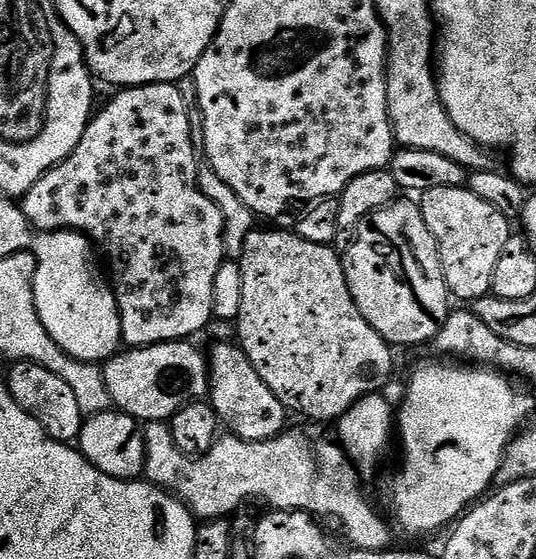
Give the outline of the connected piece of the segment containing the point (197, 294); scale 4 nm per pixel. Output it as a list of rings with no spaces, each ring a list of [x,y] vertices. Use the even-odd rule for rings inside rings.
[[[144,83],[141,87],[127,87],[116,92],[117,96],[106,105],[105,108],[98,110],[94,118],[89,120],[87,129],[83,133],[83,137],[79,141],[79,145],[72,151],[68,157],[59,164],[58,167],[53,167],[47,174],[39,181],[35,181],[35,185],[29,192],[20,200],[19,206],[23,214],[27,217],[27,221],[37,231],[79,231],[94,248],[99,249],[100,254],[106,255],[109,258],[108,270],[111,272],[111,286],[117,292],[117,304],[119,305],[119,317],[121,318],[121,338],[126,348],[132,349],[135,347],[154,347],[157,343],[176,343],[178,341],[188,340],[189,335],[193,335],[196,331],[204,329],[208,323],[213,319],[213,290],[215,289],[215,273],[219,273],[221,264],[226,262],[225,246],[223,245],[223,236],[225,236],[225,222],[223,221],[223,213],[219,209],[219,205],[215,205],[207,196],[202,193],[197,187],[197,168],[199,166],[198,152],[194,151],[191,145],[191,125],[189,124],[189,110],[183,101],[183,93],[180,86],[175,83]]]

